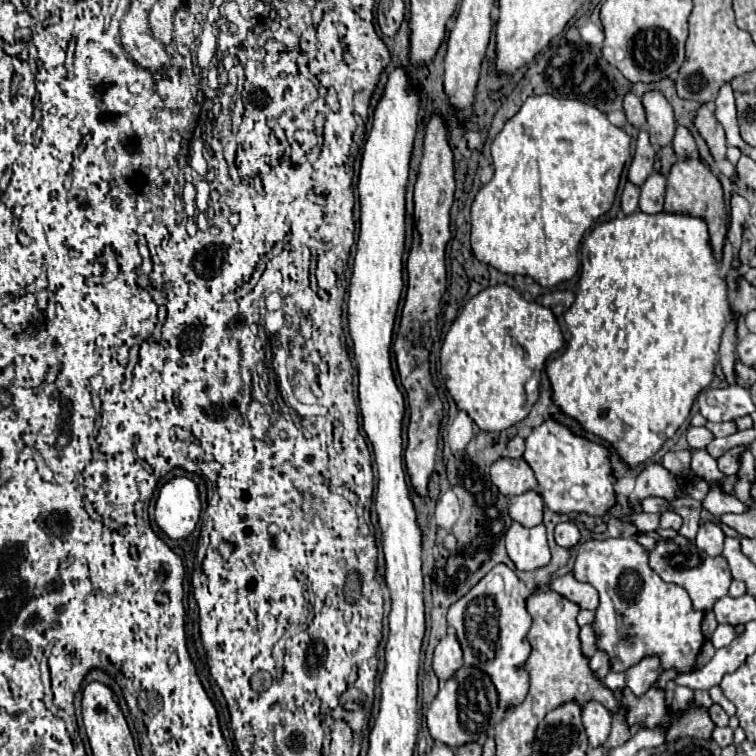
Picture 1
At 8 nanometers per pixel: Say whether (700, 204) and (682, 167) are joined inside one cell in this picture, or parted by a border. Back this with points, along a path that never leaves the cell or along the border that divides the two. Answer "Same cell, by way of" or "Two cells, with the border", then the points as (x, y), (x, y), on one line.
Same cell, by way of (690, 184)

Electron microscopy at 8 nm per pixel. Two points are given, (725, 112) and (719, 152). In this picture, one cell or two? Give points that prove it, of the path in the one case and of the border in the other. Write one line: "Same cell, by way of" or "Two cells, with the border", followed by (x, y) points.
Two cells, with the border (714, 104), (713, 113), (716, 117), (716, 120), (718, 120), (718, 122), (721, 124), (721, 127), (724, 129), (727, 145)

